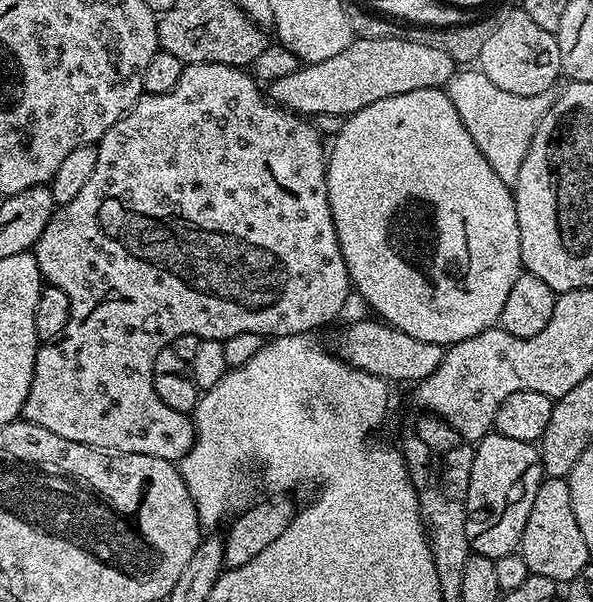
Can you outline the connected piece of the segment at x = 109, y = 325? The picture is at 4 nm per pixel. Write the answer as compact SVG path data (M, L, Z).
M193 63L184 65L181 72L181 80L177 80L177 84L169 94L144 94L133 104L133 108L128 110L126 114L121 116L121 120L117 120L117 124L113 124L113 128L109 128L109 132L105 132L105 136L96 145L97 164L93 169L93 174L89 176L89 180L81 187L81 192L74 196L69 203L60 205L55 211L55 217L49 220L49 224L45 228L45 232L41 232L41 236L35 241L33 253L37 260L37 268L43 274L44 283L61 288L61 292L65 292L69 296L69 304L71 305L71 319L67 322L67 327L63 329L63 337L58 339L57 344L40 345L37 356L35 357L35 367L33 368L33 380L29 388L29 396L25 396L25 404L23 405L22 421L32 422L41 428L49 428L49 432L53 432L57 436L61 436L66 442L76 442L77 444L85 444L92 446L104 452L114 452L116 454L144 454L145 456L157 456L166 462L178 463L179 459L187 455L189 450L193 448L195 443L195 423L188 415L177 412L173 408L169 408L169 404L165 404L165 400L161 400L161 396L157 396L157 392L153 388L153 360L157 360L157 352L168 349L172 342L177 340L177 336L185 336L186 334L195 334L197 337L225 339L229 336L237 336L241 332L257 332L271 338L280 338L281 336L293 336L294 334L311 334L315 332L318 326L327 326L339 313L343 310L343 305L347 302L347 293L352 293L351 277L345 268L345 256L341 256L341 244L337 240L337 232L333 224L333 216L329 208L329 196L327 195L327 164L325 161L325 142L319 139L319 134L315 131L314 121L308 120L306 117L295 114L292 110L284 110L282 106L275 105L270 101L266 93L261 91L260 83L256 82L254 77L246 69L230 66L229 64L219 63Z

